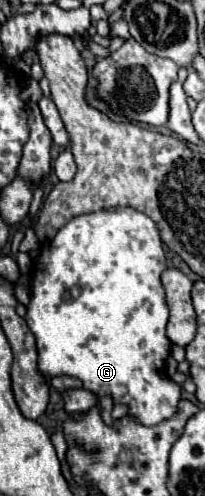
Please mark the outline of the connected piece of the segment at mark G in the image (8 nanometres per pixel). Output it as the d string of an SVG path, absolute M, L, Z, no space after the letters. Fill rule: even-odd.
M117 207L117 209L101 209L101 211L95 211L95 213L73 217L65 227L61 227L57 231L53 241L43 245L41 255L35 259L33 269L31 269L31 301L27 305L25 321L31 329L31 333L37 339L37 351L39 351L37 369L39 369L39 373L47 379L57 377L57 375L73 375L75 379L81 379L83 387L97 395L97 407L101 407L99 399L109 395L113 399L113 405L125 405L127 415L133 417L141 425L151 427L151 425L157 425L165 419L173 419L177 415L177 407L179 407L179 401L181 401L181 385L171 381L163 371L165 361L171 355L171 341L165 333L165 327L167 327L167 321L169 321L169 307L167 307L165 289L163 289L163 283L161 283L161 273L165 269L167 269L167 263L165 263L165 251L163 251L159 229L145 213L141 213L133 207Z

